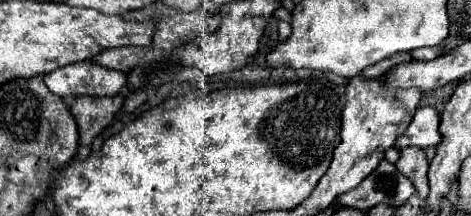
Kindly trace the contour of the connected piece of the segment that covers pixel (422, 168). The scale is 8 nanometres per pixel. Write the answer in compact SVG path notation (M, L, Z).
M405 148L401 150L401 158L397 160L395 166L403 176L407 176L413 182L415 190L425 200L429 194L429 182L427 182L429 162L425 158L425 152L421 148Z

